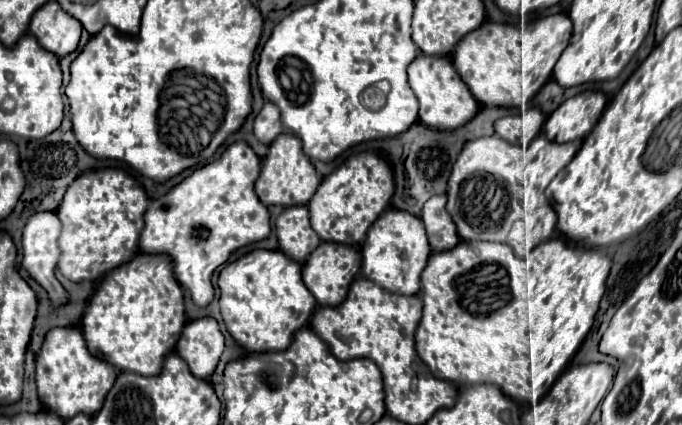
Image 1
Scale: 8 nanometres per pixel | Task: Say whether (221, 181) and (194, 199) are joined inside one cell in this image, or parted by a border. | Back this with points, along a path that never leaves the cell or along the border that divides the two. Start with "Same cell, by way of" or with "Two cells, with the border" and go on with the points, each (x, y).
Same cell, by way of (208, 189)

